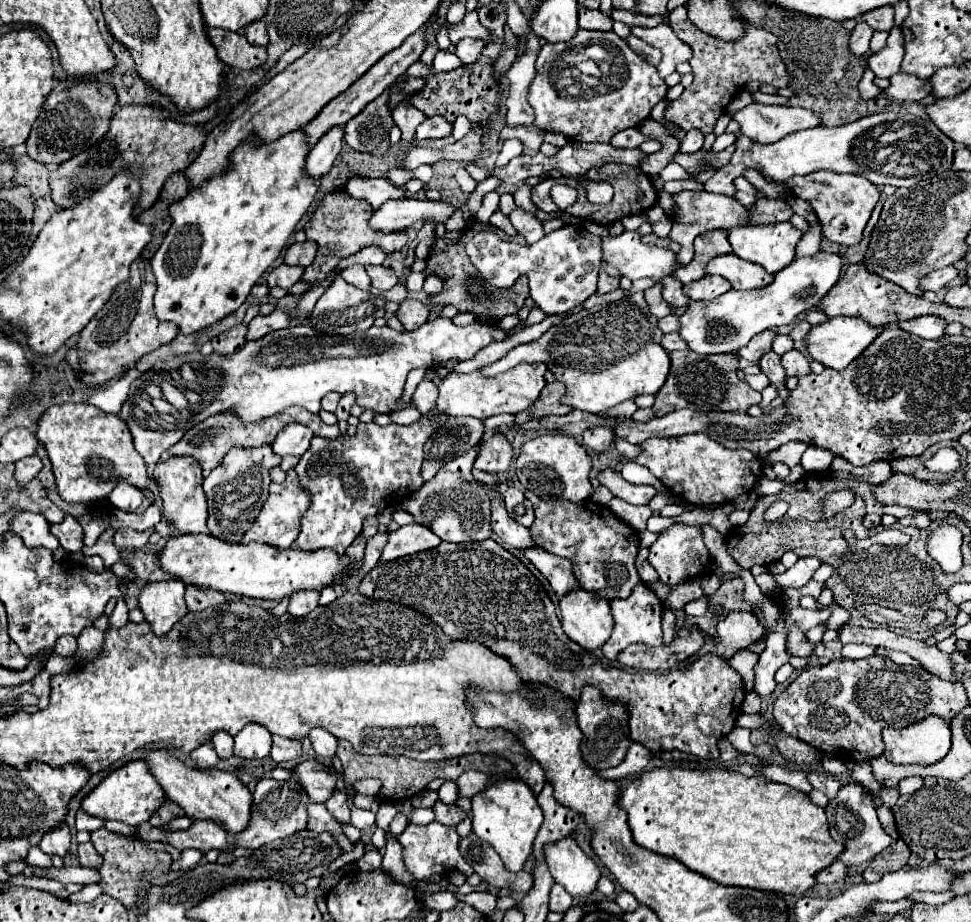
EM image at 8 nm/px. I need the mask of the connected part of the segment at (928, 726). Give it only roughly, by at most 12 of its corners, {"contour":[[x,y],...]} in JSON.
{"contour":[[928,715],[886,727],[884,757],[930,765],[950,751],[950,727]]}

